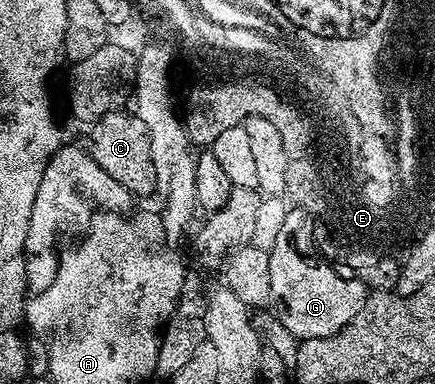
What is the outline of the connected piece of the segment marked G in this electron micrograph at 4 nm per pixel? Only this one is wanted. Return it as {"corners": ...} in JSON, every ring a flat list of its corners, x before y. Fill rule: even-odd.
{"corners":[[302,208,288,209,287,223,269,250,271,281,278,297,279,294,283,297,283,306,287,309,287,315,282,315,282,324,300,340,333,336,333,332,341,332,341,328,345,328,345,324,349,324,349,320,353,320,353,316,365,308,369,297,369,287,360,277,346,278,338,274,330,261,308,249,311,229,308,211]]}

